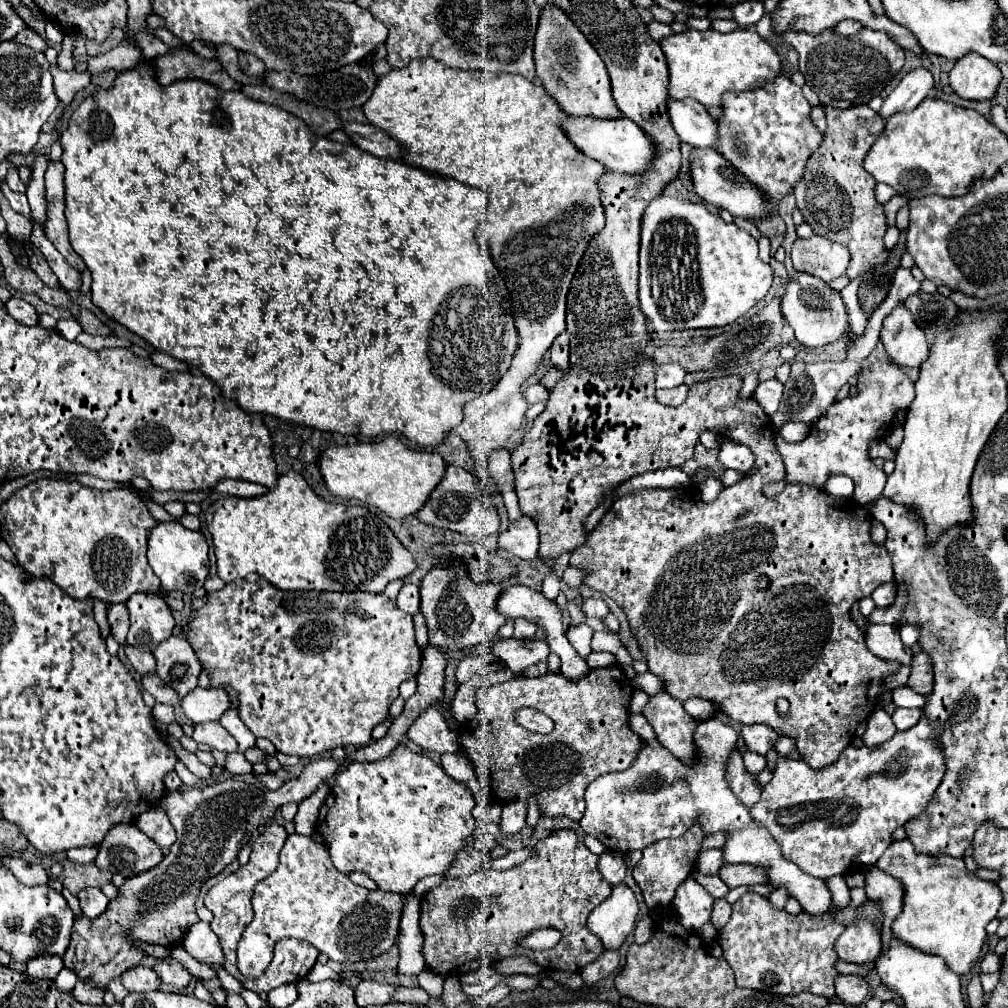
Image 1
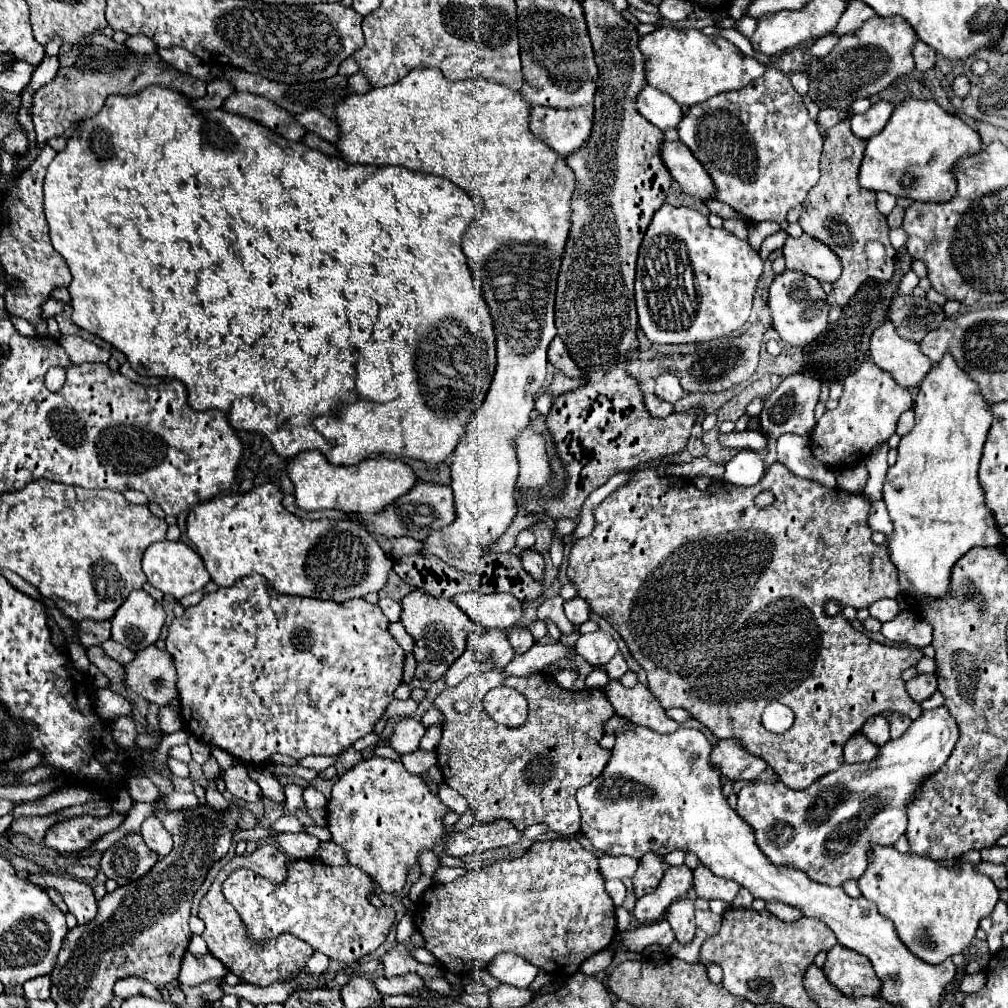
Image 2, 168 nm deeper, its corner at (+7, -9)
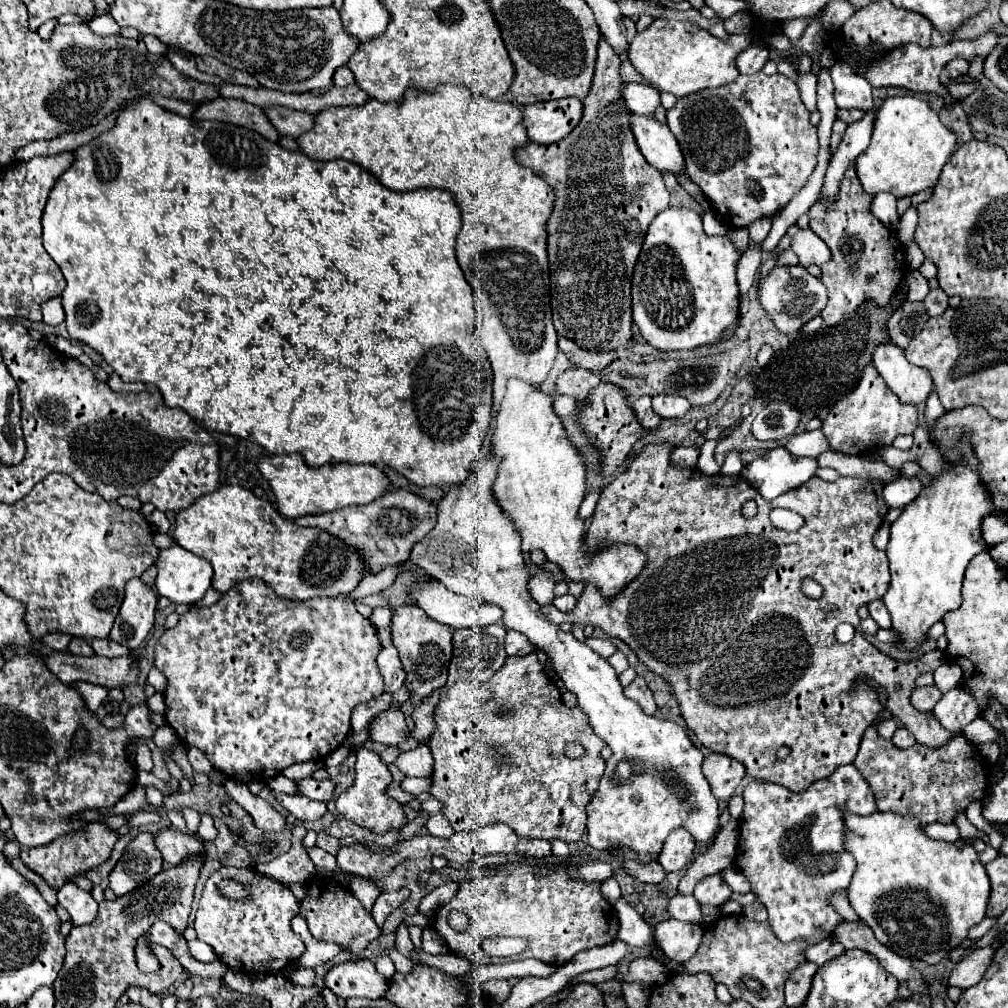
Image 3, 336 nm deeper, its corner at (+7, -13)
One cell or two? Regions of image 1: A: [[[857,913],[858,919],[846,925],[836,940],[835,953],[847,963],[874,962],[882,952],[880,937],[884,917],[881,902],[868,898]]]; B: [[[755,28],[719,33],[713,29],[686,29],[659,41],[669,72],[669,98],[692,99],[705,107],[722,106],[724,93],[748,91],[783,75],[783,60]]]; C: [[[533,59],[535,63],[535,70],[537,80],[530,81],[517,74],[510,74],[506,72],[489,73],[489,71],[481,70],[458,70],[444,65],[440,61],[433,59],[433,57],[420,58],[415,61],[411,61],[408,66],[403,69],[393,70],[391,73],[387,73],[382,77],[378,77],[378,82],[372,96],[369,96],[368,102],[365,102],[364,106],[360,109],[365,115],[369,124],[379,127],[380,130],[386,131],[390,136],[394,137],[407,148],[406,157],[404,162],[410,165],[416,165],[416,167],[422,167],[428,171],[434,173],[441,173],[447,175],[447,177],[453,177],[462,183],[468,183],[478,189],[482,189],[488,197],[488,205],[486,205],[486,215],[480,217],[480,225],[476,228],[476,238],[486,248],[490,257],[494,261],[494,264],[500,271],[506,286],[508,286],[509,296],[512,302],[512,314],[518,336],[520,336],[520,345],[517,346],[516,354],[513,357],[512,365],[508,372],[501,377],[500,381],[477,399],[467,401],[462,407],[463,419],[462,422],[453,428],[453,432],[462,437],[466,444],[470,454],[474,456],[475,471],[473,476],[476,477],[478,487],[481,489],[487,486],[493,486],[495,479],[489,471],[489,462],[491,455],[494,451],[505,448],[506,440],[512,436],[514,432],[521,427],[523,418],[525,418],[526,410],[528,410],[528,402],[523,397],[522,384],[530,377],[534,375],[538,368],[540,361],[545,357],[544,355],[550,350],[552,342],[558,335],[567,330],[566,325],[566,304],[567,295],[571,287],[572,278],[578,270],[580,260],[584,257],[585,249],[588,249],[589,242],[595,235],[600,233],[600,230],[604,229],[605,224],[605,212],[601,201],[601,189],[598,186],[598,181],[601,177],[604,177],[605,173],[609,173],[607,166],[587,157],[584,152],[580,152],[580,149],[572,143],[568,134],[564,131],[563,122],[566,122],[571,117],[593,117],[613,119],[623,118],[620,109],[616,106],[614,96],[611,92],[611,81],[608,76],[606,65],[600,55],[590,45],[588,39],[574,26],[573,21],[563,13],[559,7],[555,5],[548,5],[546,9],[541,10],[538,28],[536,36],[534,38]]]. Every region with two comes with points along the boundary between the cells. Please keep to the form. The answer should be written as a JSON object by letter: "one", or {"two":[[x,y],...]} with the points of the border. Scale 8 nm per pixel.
{"A":"one","B":"one","C":{"two":[[537,80],[541,82],[547,94],[568,116]]}}

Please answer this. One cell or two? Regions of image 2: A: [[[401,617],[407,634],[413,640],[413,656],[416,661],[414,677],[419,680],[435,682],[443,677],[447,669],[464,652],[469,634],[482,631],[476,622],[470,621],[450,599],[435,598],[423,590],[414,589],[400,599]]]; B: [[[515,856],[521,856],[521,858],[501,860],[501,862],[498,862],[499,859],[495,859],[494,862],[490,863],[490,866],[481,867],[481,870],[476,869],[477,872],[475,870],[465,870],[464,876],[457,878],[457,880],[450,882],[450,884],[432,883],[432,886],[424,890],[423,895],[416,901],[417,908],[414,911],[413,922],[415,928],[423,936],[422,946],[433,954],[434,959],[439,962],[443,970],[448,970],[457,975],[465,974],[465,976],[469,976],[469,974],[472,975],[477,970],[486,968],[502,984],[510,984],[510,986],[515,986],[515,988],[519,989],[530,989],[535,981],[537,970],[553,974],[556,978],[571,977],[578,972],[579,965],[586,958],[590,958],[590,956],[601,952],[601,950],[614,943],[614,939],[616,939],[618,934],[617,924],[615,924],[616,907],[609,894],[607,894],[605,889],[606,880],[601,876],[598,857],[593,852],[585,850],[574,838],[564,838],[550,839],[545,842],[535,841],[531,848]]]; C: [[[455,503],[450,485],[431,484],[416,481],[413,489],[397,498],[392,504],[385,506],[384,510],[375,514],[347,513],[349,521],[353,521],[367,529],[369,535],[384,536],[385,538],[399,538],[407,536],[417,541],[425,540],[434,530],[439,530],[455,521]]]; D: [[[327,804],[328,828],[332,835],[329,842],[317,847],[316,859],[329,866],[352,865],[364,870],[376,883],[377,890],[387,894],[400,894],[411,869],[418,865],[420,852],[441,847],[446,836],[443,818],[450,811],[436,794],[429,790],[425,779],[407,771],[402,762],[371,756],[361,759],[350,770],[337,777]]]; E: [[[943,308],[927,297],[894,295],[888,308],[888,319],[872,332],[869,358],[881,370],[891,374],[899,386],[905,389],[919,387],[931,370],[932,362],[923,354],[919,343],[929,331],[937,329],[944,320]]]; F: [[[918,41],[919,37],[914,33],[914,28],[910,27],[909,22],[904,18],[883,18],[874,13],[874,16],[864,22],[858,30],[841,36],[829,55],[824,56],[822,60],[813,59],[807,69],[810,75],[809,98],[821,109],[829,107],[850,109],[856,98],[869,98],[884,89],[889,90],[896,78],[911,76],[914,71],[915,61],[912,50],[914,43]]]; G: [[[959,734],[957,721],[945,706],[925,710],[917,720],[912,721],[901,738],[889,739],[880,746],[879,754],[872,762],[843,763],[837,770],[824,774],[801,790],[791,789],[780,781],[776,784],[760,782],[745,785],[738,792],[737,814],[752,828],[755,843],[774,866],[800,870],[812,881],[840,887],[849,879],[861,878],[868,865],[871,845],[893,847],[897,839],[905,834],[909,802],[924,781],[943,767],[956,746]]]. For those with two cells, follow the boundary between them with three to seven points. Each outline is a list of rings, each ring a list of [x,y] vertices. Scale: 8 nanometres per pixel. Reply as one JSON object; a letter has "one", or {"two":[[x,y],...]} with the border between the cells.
{"A":"one","B":{"two":[[488,968],[488,964],[499,953],[511,952],[520,955],[537,969]]},"C":"one","D":{"two":[[331,840],[344,850],[345,858],[350,864]]},"E":{"two":[[889,319],[891,325],[902,337],[918,343]]},"F":"one","G":"one"}

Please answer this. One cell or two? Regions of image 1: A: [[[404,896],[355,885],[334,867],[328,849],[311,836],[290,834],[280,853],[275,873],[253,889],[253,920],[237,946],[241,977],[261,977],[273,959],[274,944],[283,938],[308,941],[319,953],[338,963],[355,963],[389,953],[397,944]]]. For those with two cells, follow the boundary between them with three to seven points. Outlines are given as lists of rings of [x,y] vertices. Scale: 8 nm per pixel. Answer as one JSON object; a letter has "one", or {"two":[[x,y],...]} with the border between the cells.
{"A":"one"}

